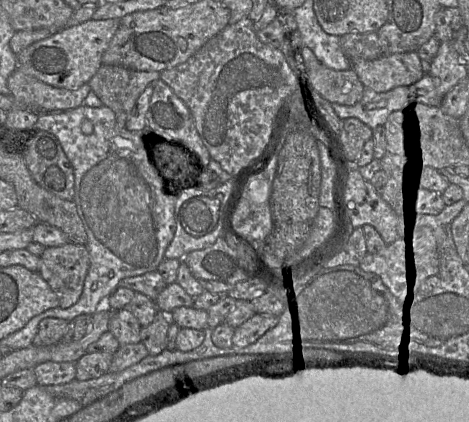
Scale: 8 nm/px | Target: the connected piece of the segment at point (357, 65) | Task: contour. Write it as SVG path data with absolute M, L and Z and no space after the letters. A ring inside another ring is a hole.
M417 51L351 62L351 69L355 71L363 86L378 93L400 86L413 86L425 75Z

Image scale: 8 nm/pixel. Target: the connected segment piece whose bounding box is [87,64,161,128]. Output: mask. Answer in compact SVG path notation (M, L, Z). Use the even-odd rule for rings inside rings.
M102 64L87 84L103 105L115 113L118 126L125 128L139 96L149 84L160 79L160 74Z

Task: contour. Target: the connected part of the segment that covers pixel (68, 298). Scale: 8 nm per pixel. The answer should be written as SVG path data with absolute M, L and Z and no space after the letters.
M67 243L46 247L40 255L38 273L59 298L59 307L74 305L81 296L90 266L86 245Z

